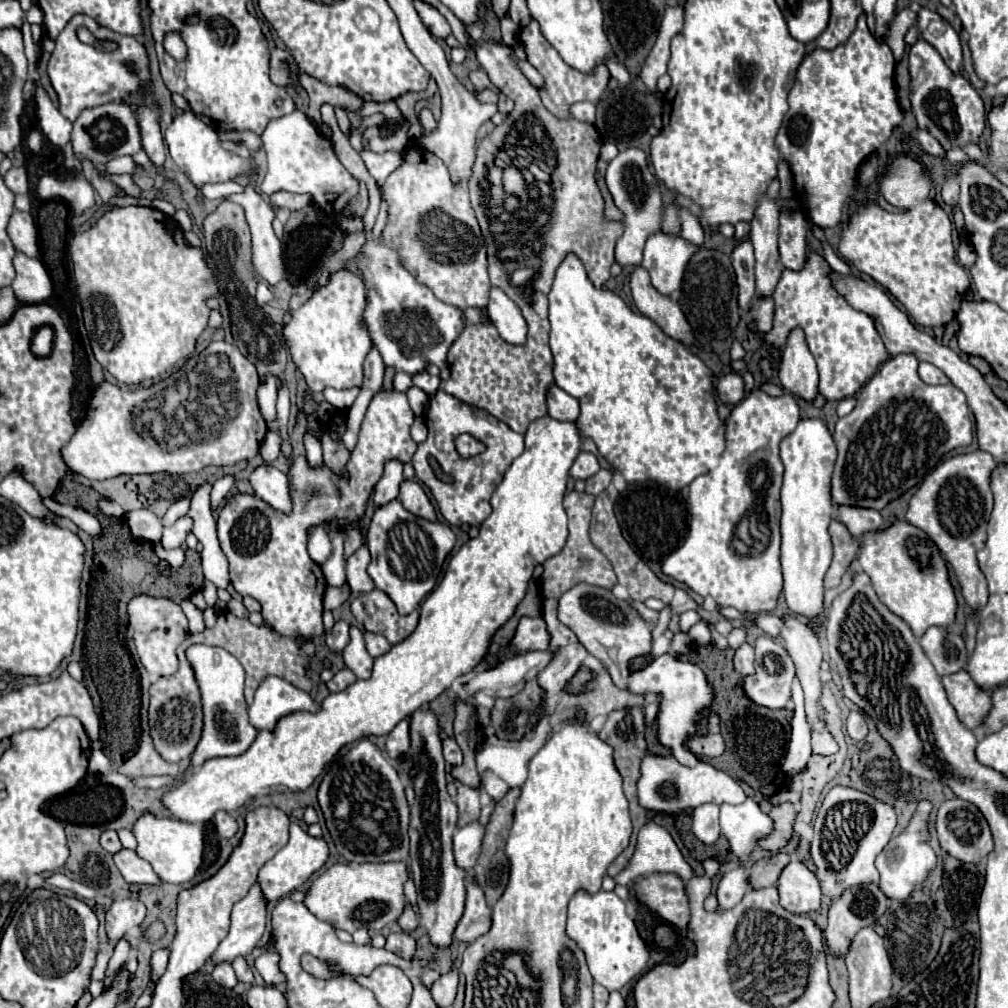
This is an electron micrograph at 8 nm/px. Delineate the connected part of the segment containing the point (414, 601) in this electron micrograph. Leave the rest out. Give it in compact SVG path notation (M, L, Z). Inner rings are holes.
M395 498L385 506L375 508L367 528L367 546L371 552L371 564L367 572L375 586L389 594L401 614L409 614L437 584L441 566L455 546L455 536L447 524L417 518Z

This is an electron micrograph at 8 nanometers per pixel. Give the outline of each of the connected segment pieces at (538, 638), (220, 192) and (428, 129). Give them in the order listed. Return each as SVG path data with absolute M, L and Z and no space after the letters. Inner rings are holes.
M541 616L537 618L521 618L519 626L509 642L509 648L515 652L533 652L533 650L547 650L549 634Z
M223 182L223 184L205 184L201 188L201 192L207 198L227 198L235 192L241 192L241 186L237 186L235 182Z
M423 108L423 110L419 112L419 124L421 124L425 136L429 136L431 132L437 130L437 120L435 120L435 116L433 116L433 112L431 112L429 108Z

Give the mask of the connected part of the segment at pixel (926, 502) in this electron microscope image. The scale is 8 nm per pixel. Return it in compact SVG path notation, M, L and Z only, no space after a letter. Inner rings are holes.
M983 450L955 454L943 460L939 466L935 466L931 474L925 476L919 490L909 500L909 510L905 514L907 522L927 532L929 538L937 544L943 558L951 564L955 572L965 602L973 610L981 610L989 598L987 582L979 570L975 554L987 542L987 522L993 510L989 478L995 466L995 458Z

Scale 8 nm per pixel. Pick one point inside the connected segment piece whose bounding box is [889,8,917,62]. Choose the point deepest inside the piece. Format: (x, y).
(904, 19)

